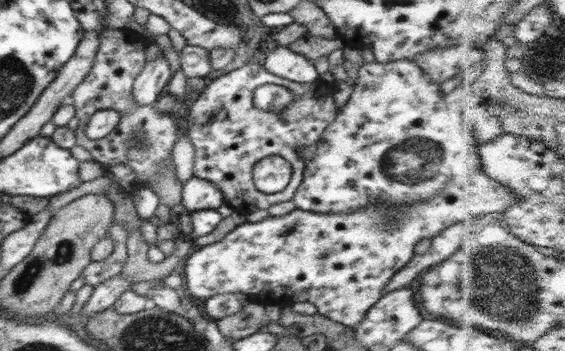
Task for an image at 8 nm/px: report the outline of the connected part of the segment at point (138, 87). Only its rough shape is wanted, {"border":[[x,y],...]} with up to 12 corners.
{"border":[[161,58],[147,62],[136,77],[132,99],[152,107],[172,74]]}

